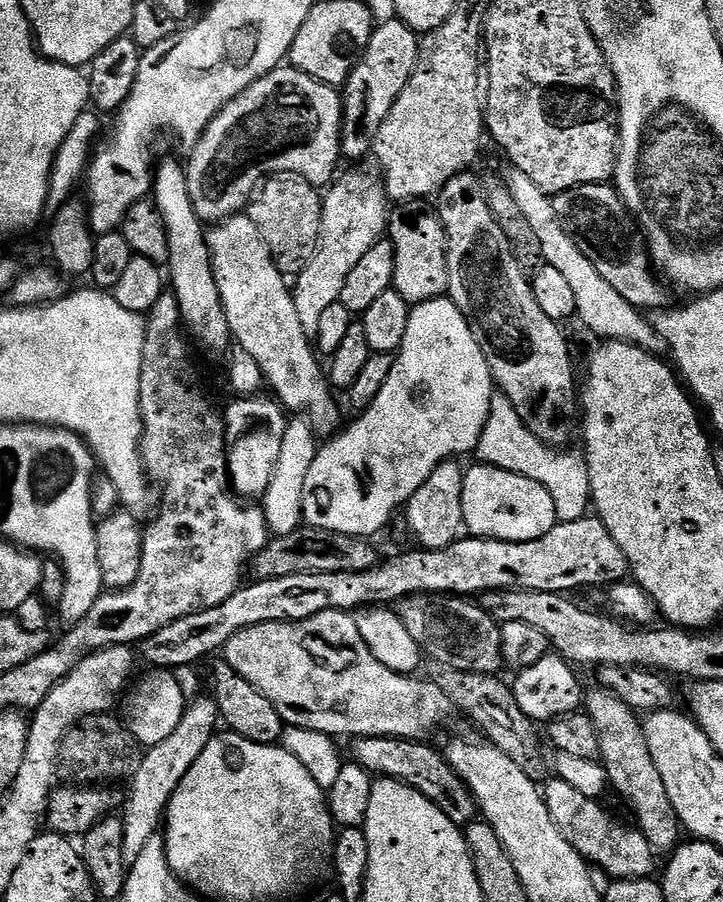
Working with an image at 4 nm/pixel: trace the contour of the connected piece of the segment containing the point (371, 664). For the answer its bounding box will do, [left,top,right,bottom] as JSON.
[222,612,454,741]

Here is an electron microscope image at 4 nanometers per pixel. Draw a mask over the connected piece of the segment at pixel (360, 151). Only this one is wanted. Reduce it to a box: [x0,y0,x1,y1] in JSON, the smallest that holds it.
[340,19,420,161]

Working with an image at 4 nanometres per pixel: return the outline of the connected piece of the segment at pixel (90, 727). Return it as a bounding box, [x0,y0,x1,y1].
[58,714,145,786]

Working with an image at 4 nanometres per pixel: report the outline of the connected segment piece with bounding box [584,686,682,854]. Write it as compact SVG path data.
M602 687L593 688L585 693L584 710L600 735L598 759L608 771L611 791L616 791L622 799L628 800L633 814L636 815L635 827L639 828L646 842L650 842L650 846L655 848L657 853L671 854L681 843L682 825L670 802L670 794L666 794L662 774L658 774L658 766L654 766L654 758L650 758L643 725L637 713L624 700Z

